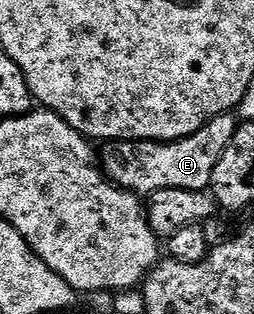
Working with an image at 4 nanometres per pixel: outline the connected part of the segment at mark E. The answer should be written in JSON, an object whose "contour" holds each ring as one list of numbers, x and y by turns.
{"contour":[[235,114,214,117,198,133,172,143,155,143,152,139,121,139,107,144,102,151,102,170,108,180,135,195,147,197,158,193,158,189,190,189,208,191,212,186,214,168,226,153,226,145,234,137,238,126]]}

